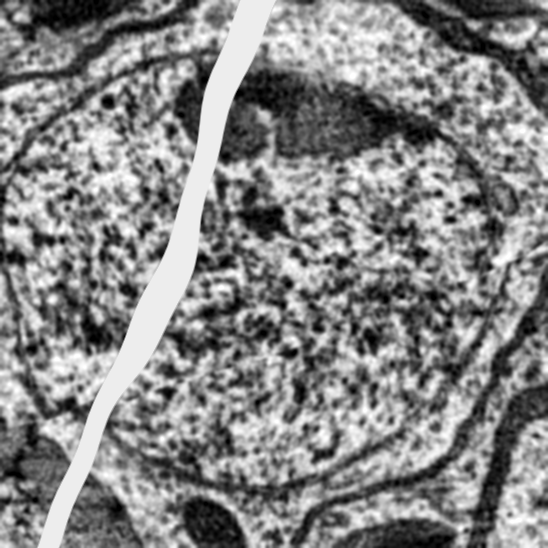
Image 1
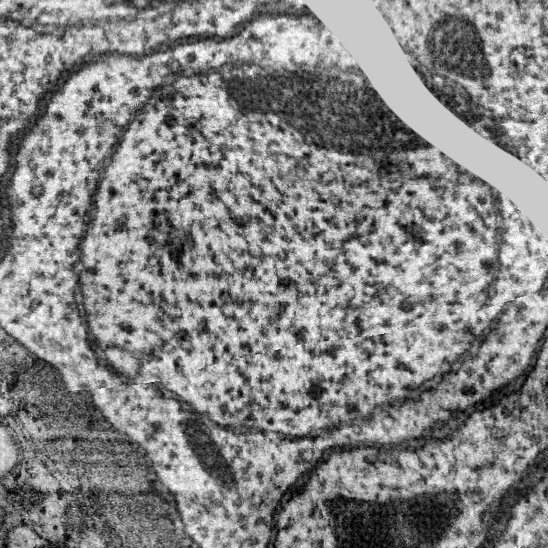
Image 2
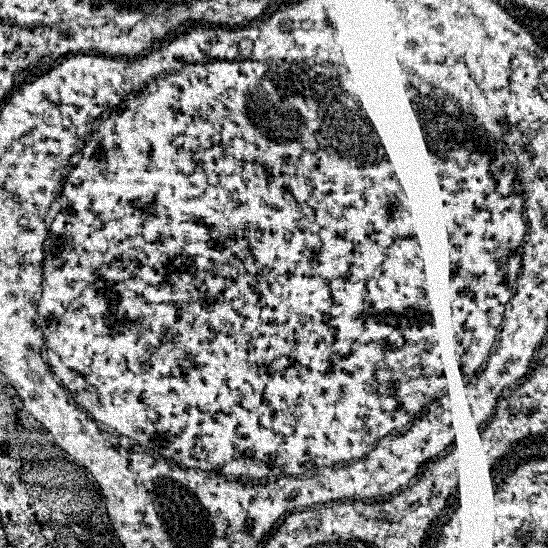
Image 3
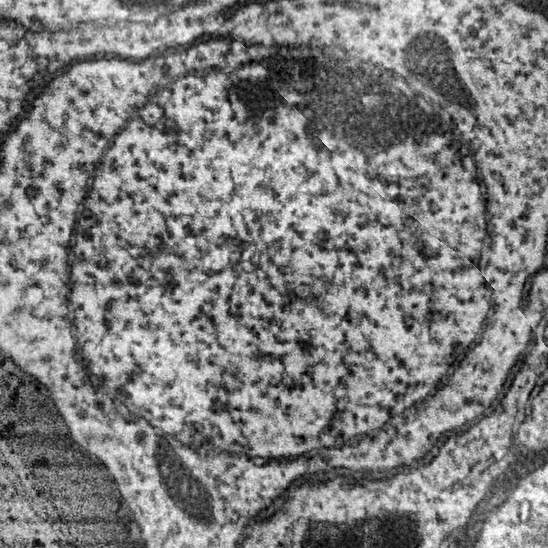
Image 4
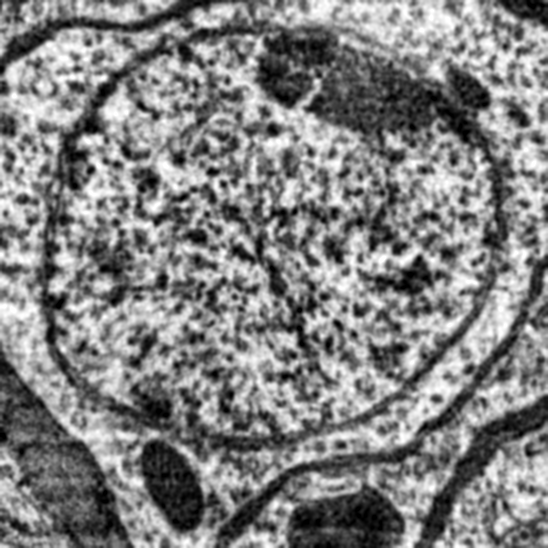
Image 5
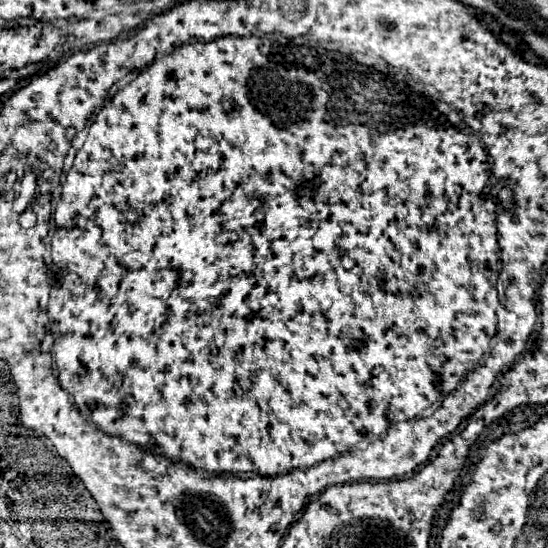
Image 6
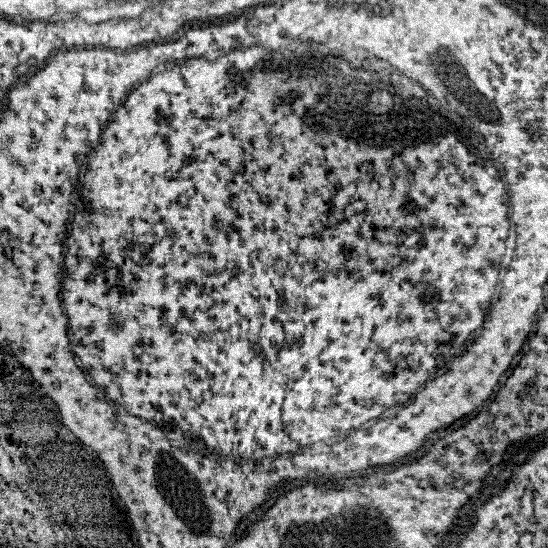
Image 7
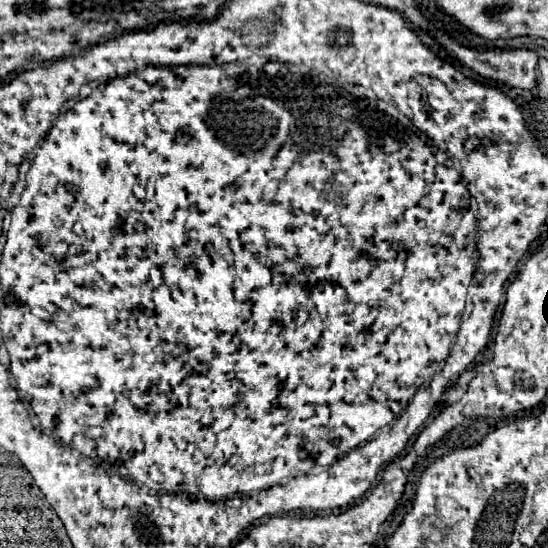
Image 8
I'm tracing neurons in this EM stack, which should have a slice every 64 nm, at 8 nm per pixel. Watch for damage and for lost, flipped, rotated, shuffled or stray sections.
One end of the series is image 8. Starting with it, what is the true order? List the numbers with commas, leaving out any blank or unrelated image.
8, 6, 1, 3, 5, 7, 4, 2

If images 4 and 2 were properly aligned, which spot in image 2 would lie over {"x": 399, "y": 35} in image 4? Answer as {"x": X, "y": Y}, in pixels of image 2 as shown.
{"x": 429, "y": 20}

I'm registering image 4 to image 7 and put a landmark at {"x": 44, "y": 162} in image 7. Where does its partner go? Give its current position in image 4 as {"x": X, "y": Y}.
{"x": 50, "y": 162}

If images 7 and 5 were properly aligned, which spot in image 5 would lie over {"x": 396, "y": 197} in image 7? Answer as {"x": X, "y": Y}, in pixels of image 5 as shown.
{"x": 382, "y": 183}

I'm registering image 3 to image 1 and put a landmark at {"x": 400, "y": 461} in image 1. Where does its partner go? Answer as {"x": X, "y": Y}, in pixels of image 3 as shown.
{"x": 364, "y": 484}

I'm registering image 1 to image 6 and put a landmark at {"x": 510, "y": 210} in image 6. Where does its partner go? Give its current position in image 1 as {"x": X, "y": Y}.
{"x": 510, "y": 207}

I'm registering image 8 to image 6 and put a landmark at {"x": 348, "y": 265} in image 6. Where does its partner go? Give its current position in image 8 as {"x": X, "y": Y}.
{"x": 314, "y": 294}

